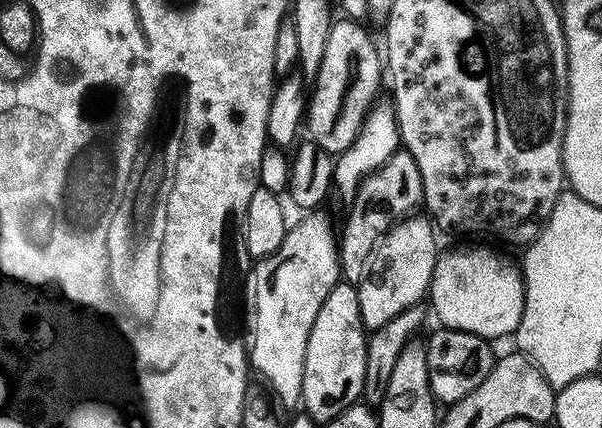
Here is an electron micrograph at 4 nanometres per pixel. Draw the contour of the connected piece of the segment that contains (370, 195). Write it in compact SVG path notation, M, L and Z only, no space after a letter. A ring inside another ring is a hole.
M400 149L395 156L381 169L362 180L359 192L355 195L355 204L347 217L347 224L338 236L340 269L342 278L348 283L361 285L371 271L371 262L379 251L381 244L387 239L387 234L399 226L404 219L410 219L415 211L424 206L423 178L421 169L417 169L417 161L406 149Z

